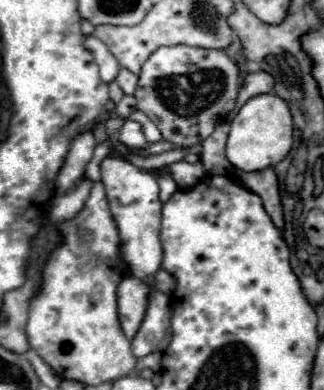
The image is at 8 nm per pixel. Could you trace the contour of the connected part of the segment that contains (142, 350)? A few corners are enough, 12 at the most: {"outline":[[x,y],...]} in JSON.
{"outline":[[154,290],[132,340],[136,358],[172,338],[170,296]]}

